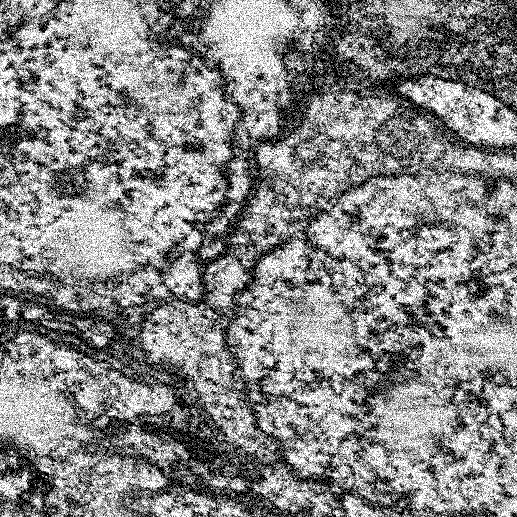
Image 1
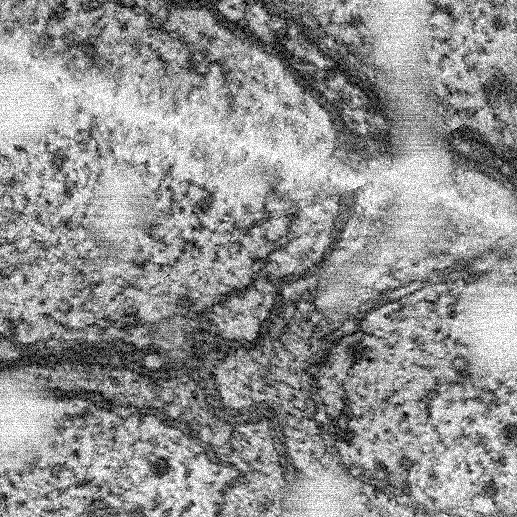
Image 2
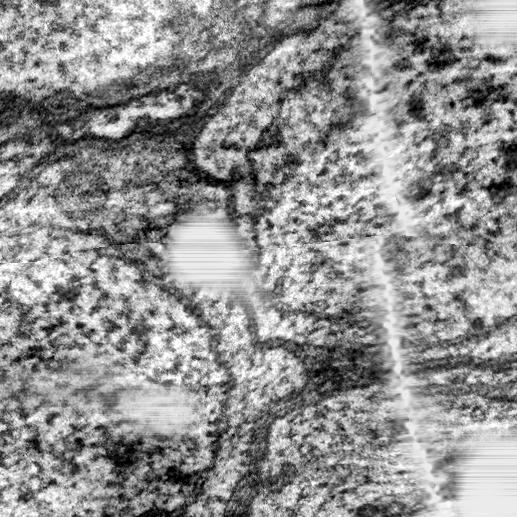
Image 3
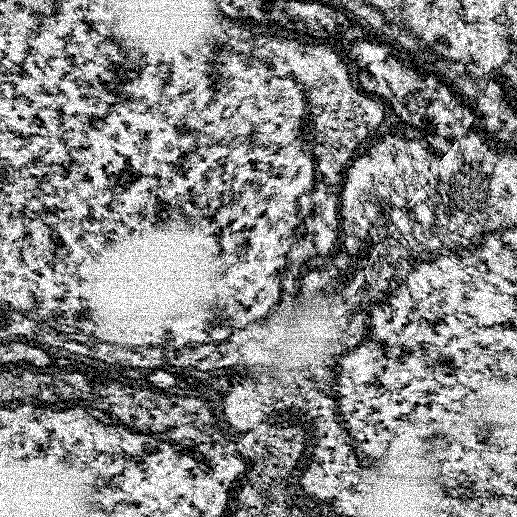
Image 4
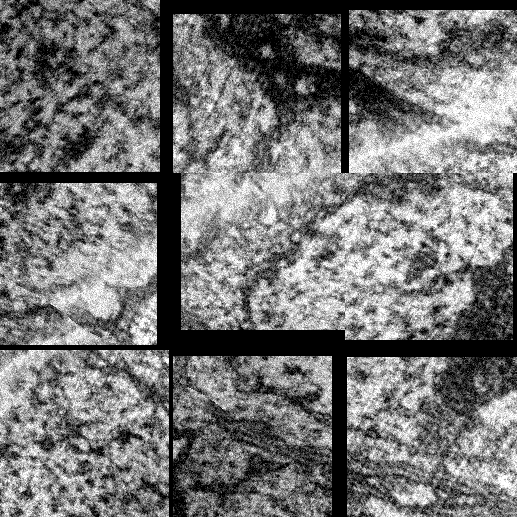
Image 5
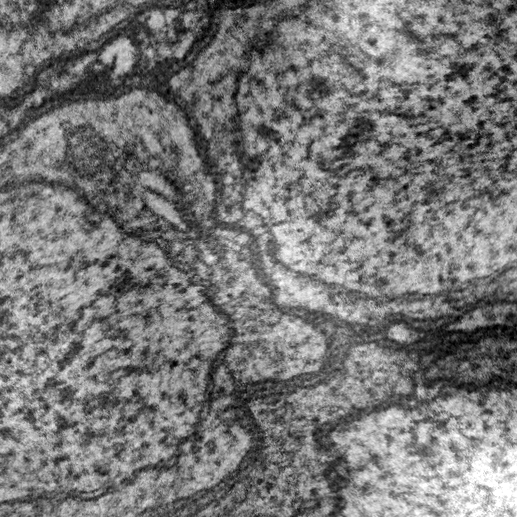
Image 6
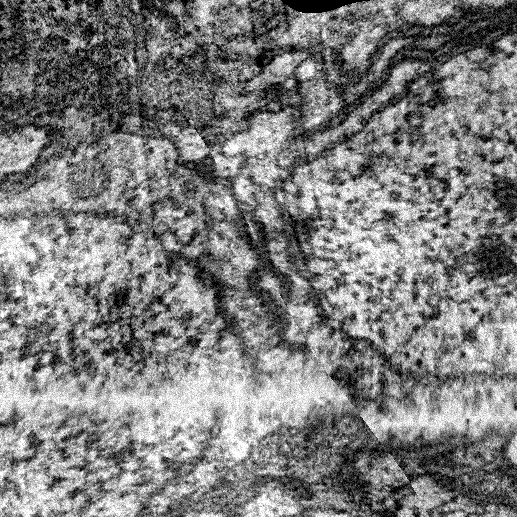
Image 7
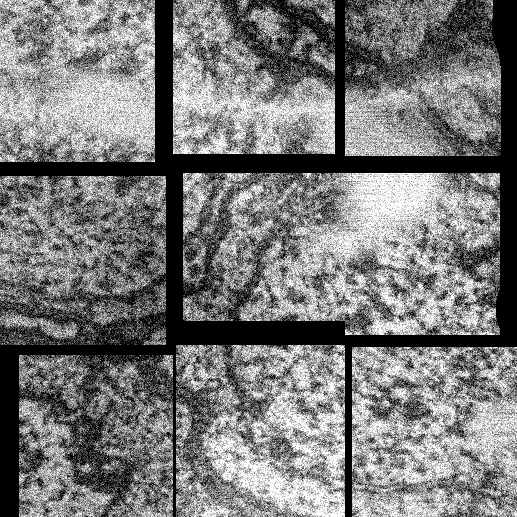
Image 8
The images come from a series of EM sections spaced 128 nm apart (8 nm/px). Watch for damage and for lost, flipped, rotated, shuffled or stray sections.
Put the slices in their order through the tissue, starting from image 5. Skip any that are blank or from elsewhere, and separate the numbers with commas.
5, 2, 4, 6, 8, 3, 1, 7

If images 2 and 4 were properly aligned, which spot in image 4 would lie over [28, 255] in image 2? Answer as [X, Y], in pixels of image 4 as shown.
[65, 238]

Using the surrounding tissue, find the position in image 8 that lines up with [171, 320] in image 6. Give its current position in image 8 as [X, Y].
[294, 297]

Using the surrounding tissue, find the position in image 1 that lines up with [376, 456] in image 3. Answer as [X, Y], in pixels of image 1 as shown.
[86, 421]

